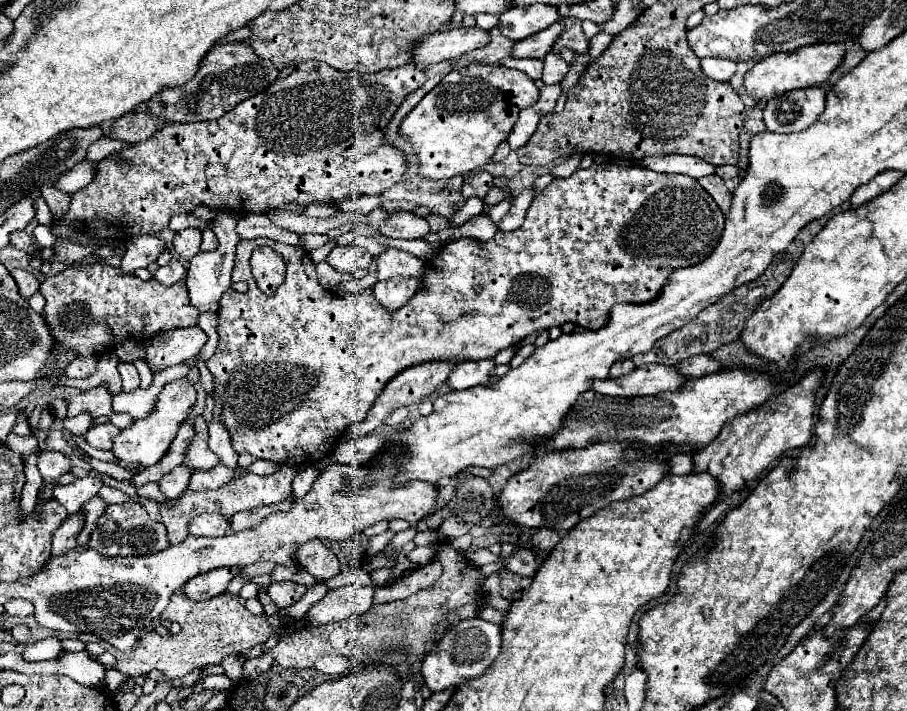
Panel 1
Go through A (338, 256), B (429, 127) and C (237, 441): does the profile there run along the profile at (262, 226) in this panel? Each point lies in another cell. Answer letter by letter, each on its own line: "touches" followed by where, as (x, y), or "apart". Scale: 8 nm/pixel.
A: apart
B: apart
C: touches (270, 238)

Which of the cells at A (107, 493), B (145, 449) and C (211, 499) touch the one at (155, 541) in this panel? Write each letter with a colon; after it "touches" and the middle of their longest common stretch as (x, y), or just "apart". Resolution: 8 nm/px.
A: touches (120, 502)
B: apart
C: touches (165, 531)

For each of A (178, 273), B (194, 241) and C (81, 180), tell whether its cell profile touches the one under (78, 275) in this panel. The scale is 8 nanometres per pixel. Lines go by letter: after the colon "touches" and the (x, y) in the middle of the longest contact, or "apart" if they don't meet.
A: touches (165, 284)
B: apart
C: apart

